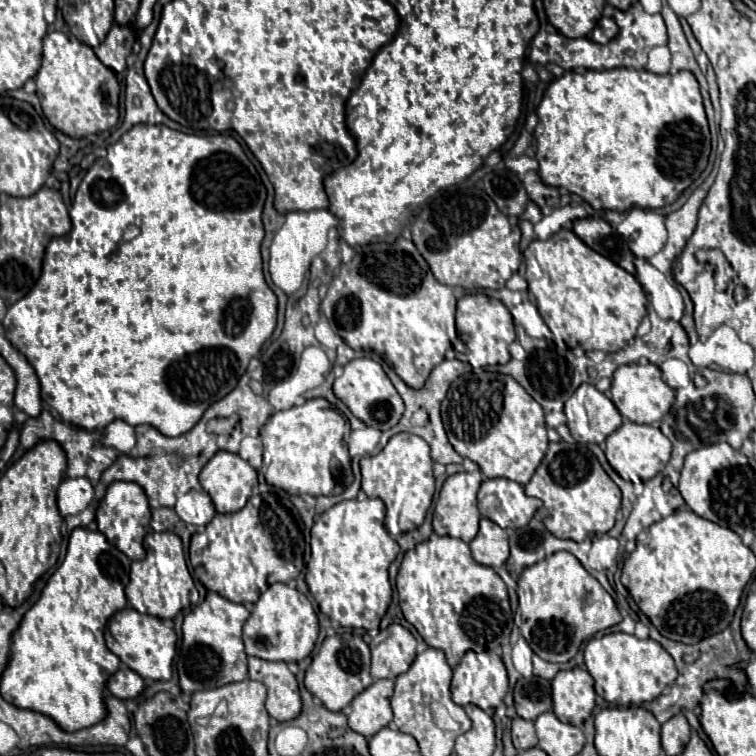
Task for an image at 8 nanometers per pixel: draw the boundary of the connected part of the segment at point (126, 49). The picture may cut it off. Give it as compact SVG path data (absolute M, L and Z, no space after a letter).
M113 24L107 38L95 48L95 54L107 68L111 68L115 72L123 72L125 58L129 56L135 40L137 40L137 36L129 26Z

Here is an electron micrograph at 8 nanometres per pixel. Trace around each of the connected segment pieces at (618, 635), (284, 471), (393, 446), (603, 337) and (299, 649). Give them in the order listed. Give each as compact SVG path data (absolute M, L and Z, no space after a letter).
M609 632L591 638L585 646L585 666L595 680L595 692L617 706L641 706L657 698L677 678L673 658L665 652L665 648L659 642L651 638L639 640L625 632Z
M313 398L307 400L301 406L293 406L289 410L281 410L275 412L269 420L267 426L263 428L263 474L267 484L283 488L289 494L311 494L311 496L321 496L321 494L341 494L345 490L345 486L351 482L351 472L343 472L345 466L341 466L341 462L337 460L337 450L339 446L343 446L343 436L345 436L345 428L347 428L347 420L333 410L333 406L329 404L329 400L325 398Z
M405 432L395 434L379 454L365 456L359 464L363 492L369 498L381 498L387 506L385 527L391 536L409 532L423 524L435 492L435 478L431 472L431 450L423 438Z
M559 230L549 240L533 240L523 252L529 292L541 314L555 318L583 350L619 352L635 338L637 326L647 314L647 298L637 278L609 258L585 246L573 230Z
M271 584L267 592L263 592L261 598L255 602L251 616L243 626L243 644L249 656L257 656L271 662L299 662L311 654L317 634L319 622L311 602L287 584Z

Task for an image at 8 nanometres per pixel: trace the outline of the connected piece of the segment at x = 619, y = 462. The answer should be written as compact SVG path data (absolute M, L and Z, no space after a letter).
M625 420L623 426L607 438L607 442L605 442L605 456L607 456L609 464L611 464L611 468L623 480L627 480L629 473L630 475L632 473L645 482L645 480L651 480L655 474L659 474L665 468L665 464L669 462L671 442L663 436L663 432L657 426L635 424L635 422Z

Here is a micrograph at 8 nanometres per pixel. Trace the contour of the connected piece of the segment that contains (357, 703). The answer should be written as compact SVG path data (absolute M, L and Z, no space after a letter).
M377 680L361 694L357 694L351 702L349 728L365 736L367 740L381 728L385 728L393 718L389 704L391 696L393 696L393 680Z

